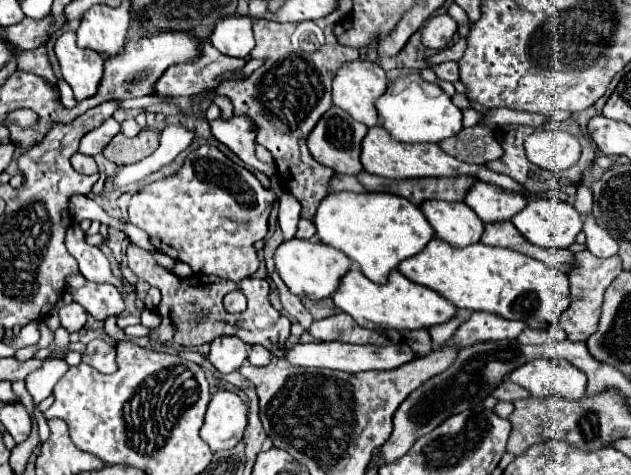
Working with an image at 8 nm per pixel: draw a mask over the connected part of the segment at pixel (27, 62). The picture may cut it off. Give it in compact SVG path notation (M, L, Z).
M41 44L41 46L37 46L35 50L25 50L25 52L21 52L19 56L17 56L17 68L19 70L25 70L25 72L31 72L31 74L37 74L37 76L41 76L43 80L47 80L47 82L53 82L53 86L55 86L55 90L57 90L57 94L59 94L59 80L57 80L57 76L53 74L53 68L51 68L51 62L49 62L49 58L47 58L47 50L45 50L45 44Z

